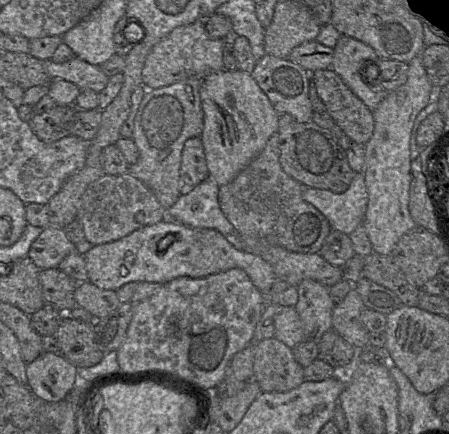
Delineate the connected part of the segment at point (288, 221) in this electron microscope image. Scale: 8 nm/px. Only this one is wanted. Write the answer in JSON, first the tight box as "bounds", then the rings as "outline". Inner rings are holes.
{"bounds":[218,135,332,253],"outline":[[[271,135],[263,150],[229,183],[219,187],[218,203],[226,219],[239,237],[267,240],[296,253],[319,253],[332,228],[327,218],[303,198],[304,187],[286,174],[279,162],[279,137]]]}

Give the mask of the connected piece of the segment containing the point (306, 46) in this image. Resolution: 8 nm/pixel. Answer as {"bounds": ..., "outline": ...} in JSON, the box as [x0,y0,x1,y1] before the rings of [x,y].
{"bounds":[288,40,334,72],"outline":[[[312,40],[295,47],[288,58],[308,72],[331,69],[334,48],[324,46],[316,40]]]}

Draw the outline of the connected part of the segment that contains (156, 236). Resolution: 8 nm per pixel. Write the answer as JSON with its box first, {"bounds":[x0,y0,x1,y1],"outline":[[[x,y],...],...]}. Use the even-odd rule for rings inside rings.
{"bounds":[83,221,276,297],"outline":[[[161,221],[137,229],[119,240],[93,245],[83,258],[87,281],[101,290],[109,291],[116,291],[130,282],[165,284],[178,277],[201,278],[230,269],[241,269],[258,290],[269,297],[276,281],[269,263],[259,256],[238,250],[218,231],[192,228],[177,222]],[[167,234],[172,234],[175,240],[168,248],[159,250],[158,242]]]}

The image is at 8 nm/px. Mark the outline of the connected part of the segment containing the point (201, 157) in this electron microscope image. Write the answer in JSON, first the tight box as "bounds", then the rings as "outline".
{"bounds":[179,137,208,195],"outline":[[[200,137],[185,141],[182,150],[179,193],[187,195],[208,177],[208,169]]]}

